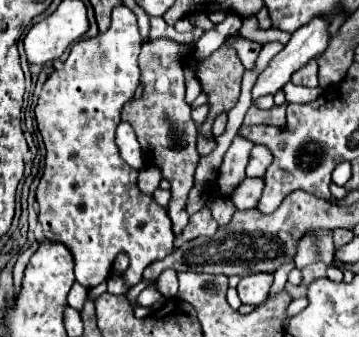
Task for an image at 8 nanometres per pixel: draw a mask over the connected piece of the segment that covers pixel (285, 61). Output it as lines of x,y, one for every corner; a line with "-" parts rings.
312,20
304,28
298,28
286,48
276,54
268,68
258,76
254,88
252,88
252,98
260,98
266,94
276,96
278,90
286,82
290,82
290,76
300,70
304,64
308,64
312,58
318,58
330,42
328,36
328,22
326,20

